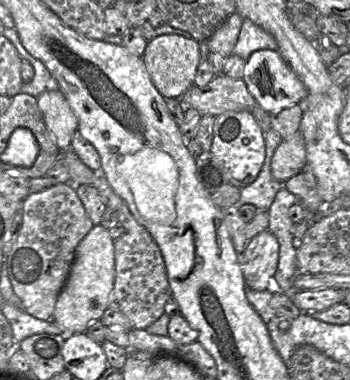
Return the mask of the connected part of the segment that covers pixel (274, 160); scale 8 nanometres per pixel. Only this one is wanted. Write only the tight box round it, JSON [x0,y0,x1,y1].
[271,130,307,183]

